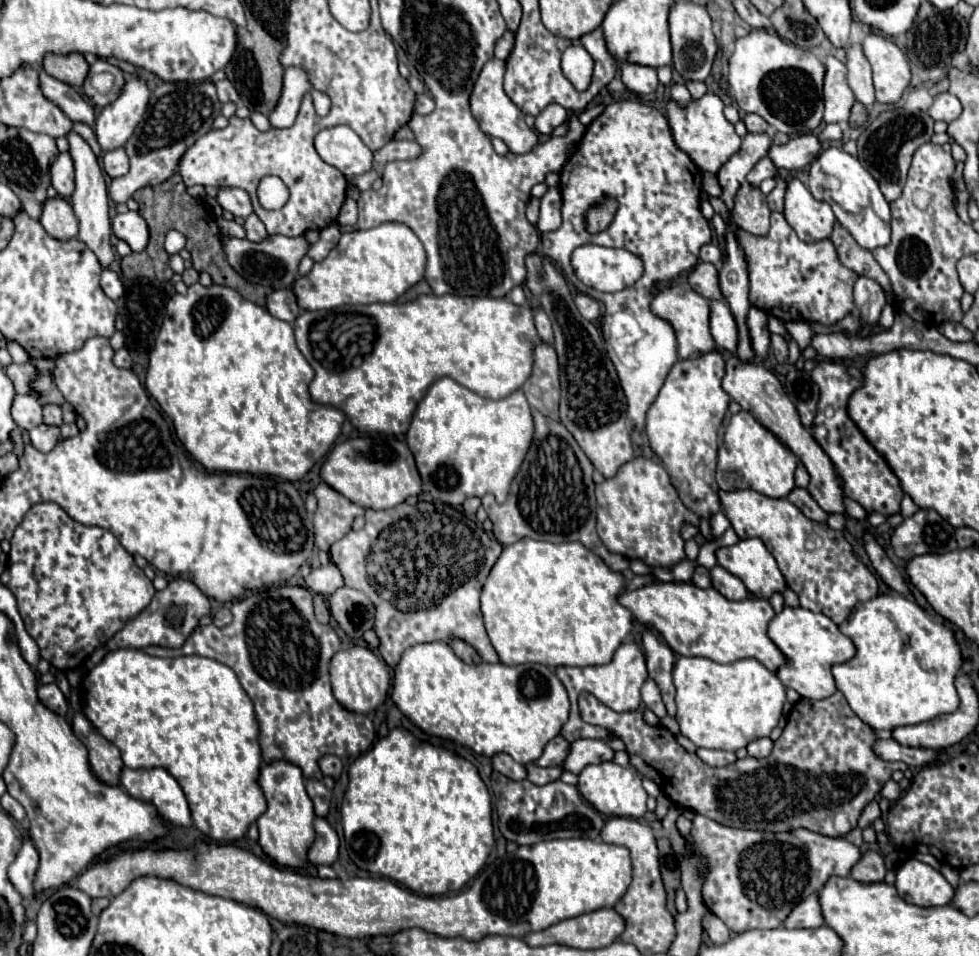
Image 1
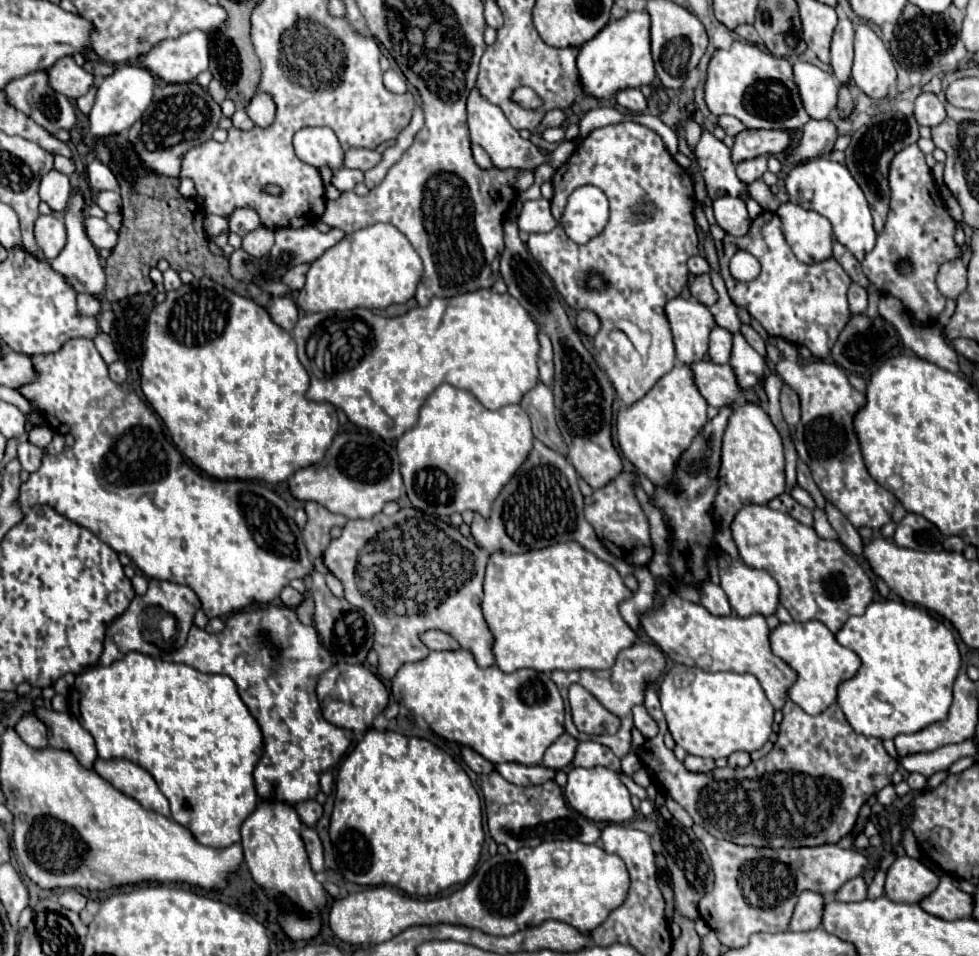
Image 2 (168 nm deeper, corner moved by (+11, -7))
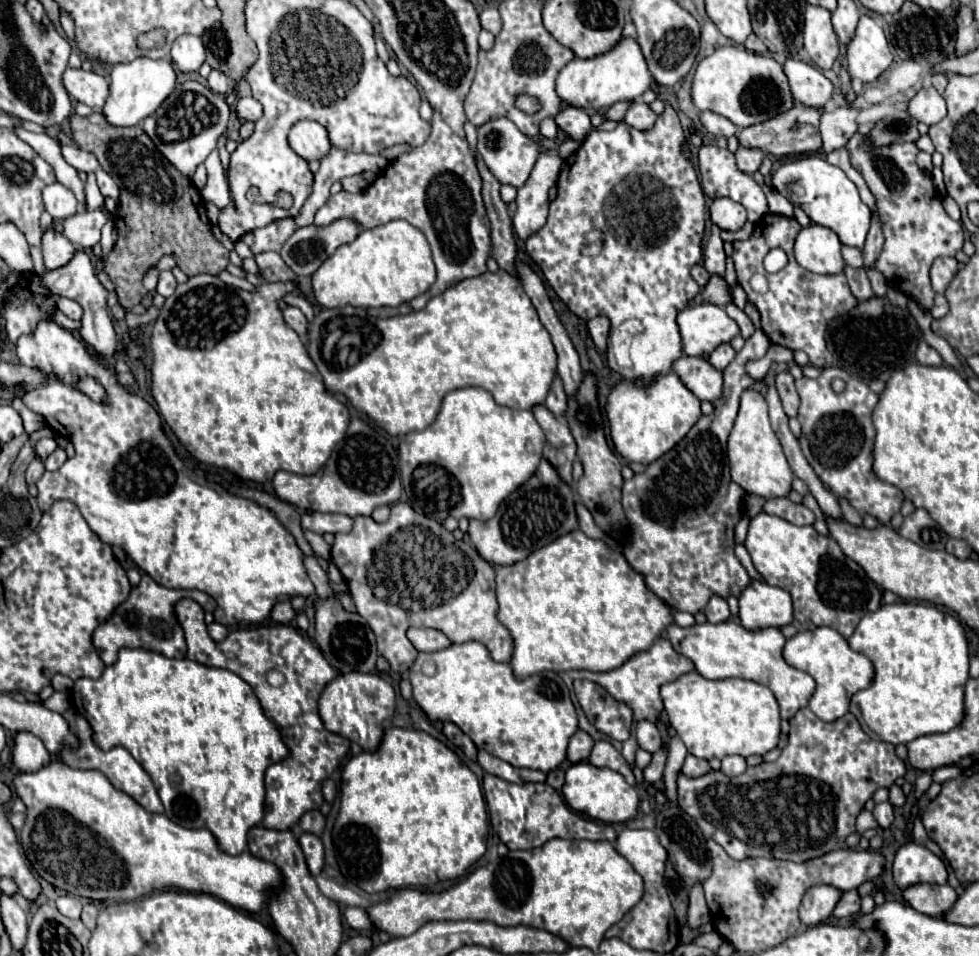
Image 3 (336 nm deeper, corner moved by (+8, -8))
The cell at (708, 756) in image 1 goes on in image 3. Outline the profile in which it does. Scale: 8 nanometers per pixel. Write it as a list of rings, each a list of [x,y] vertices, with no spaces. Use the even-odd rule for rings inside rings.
[[[687,755],[681,771],[683,771],[687,777],[701,777],[701,775],[709,773],[711,767],[709,767],[709,761],[707,761],[707,759],[699,759],[699,757]]]

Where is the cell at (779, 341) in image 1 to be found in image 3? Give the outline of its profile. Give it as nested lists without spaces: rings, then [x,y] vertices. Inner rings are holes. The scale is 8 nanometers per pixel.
[[[727,303],[727,305],[725,305],[725,311],[727,311],[727,315],[739,325],[739,329],[741,329],[741,337],[743,337],[743,339],[749,339],[749,337],[753,335],[753,331],[755,331],[751,319],[749,319],[739,307],[735,307],[733,303]]]

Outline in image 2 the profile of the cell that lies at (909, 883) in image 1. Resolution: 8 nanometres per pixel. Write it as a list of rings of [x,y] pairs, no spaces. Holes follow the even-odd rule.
[[[902,856],[896,858],[894,864],[888,868],[886,876],[886,896],[894,902],[920,902],[920,898],[928,896],[936,890],[940,878],[930,868],[926,868],[920,860]]]

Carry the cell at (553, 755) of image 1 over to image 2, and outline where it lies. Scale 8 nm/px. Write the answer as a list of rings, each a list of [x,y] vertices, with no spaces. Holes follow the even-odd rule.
[[[564,732],[544,754],[544,760],[542,764],[552,768],[552,770],[566,770],[572,760],[574,760],[574,754],[576,754],[576,746],[578,746],[578,740],[574,736],[570,736],[568,732]]]

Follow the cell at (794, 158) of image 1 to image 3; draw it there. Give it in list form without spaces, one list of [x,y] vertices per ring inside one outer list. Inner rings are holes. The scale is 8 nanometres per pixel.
[[[839,107],[833,113],[823,111],[821,123],[819,123],[823,153],[831,153],[847,145],[851,135],[855,135],[857,131],[857,123],[855,123],[857,113],[859,111],[853,107]]]

